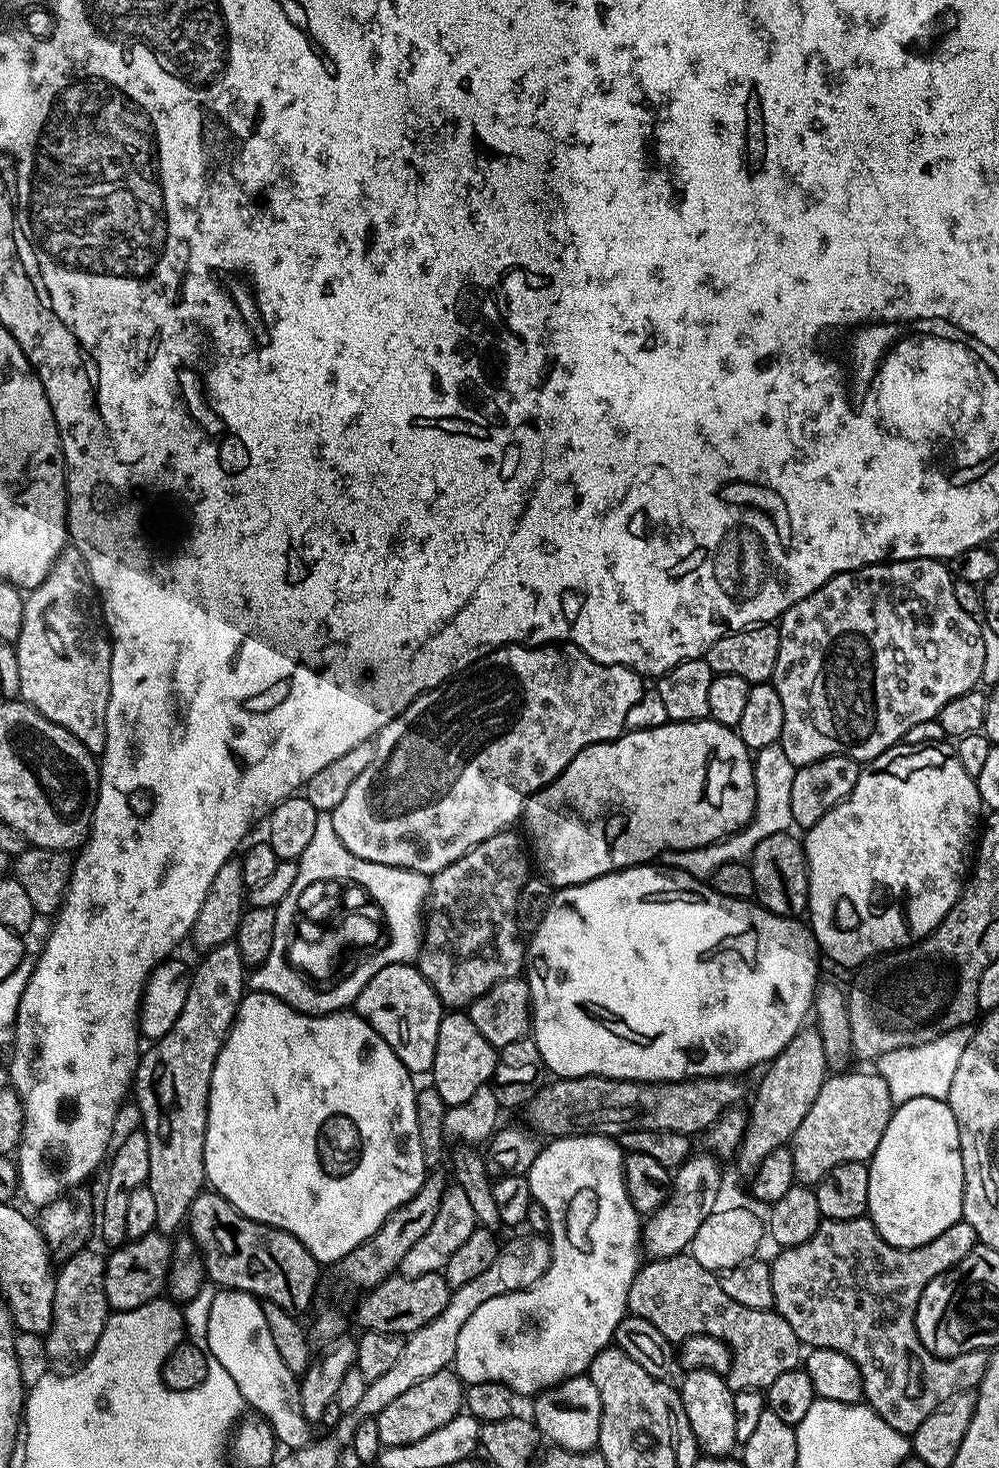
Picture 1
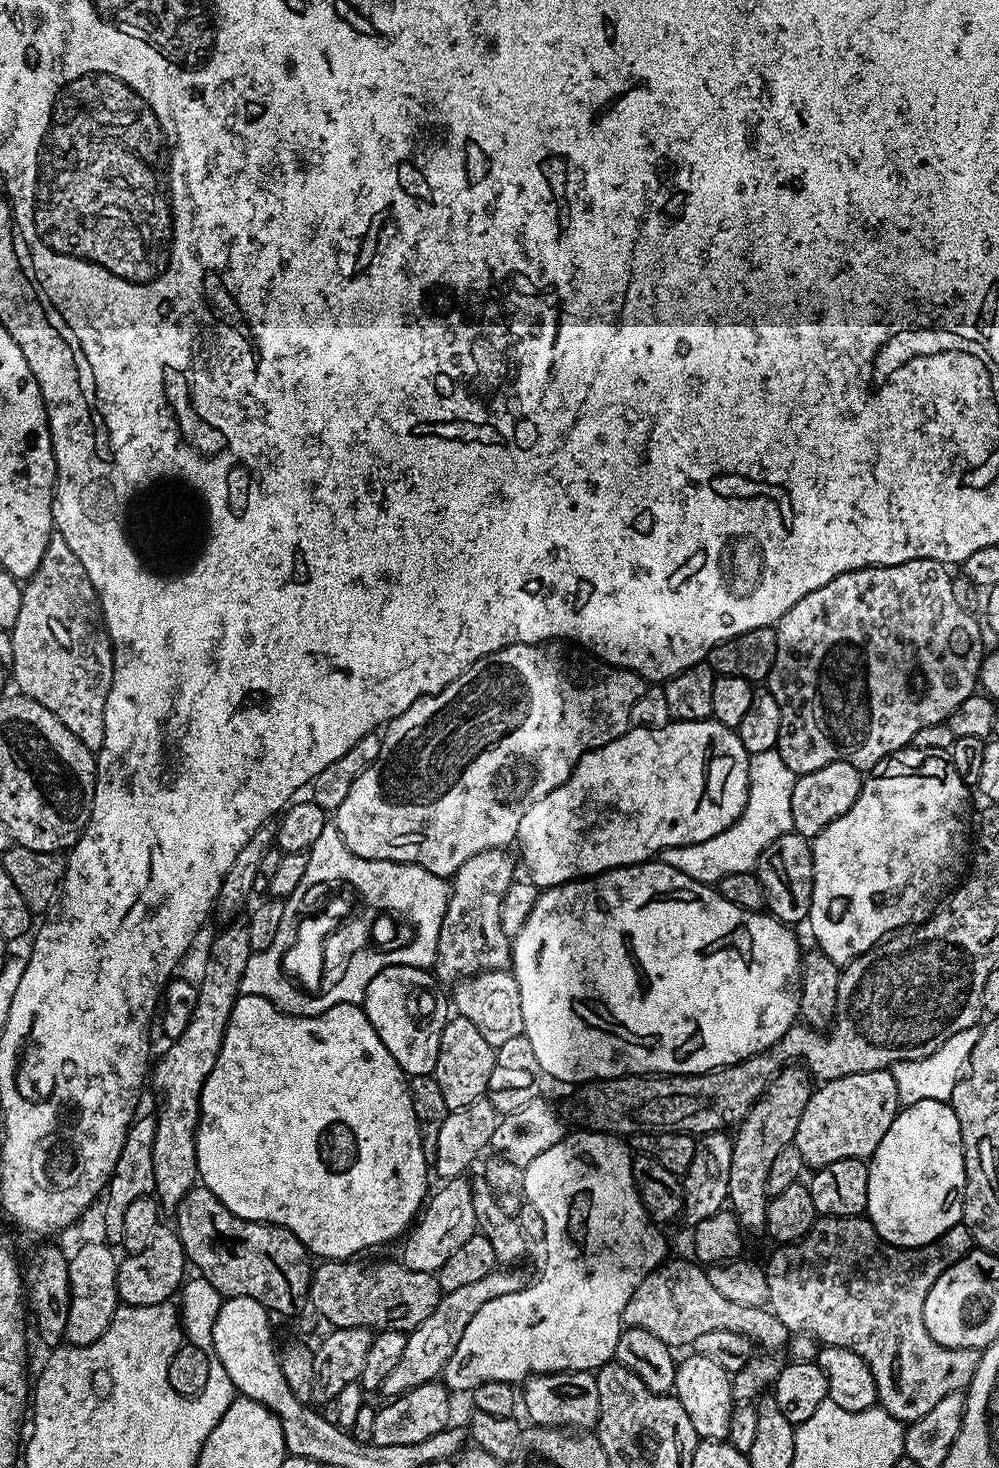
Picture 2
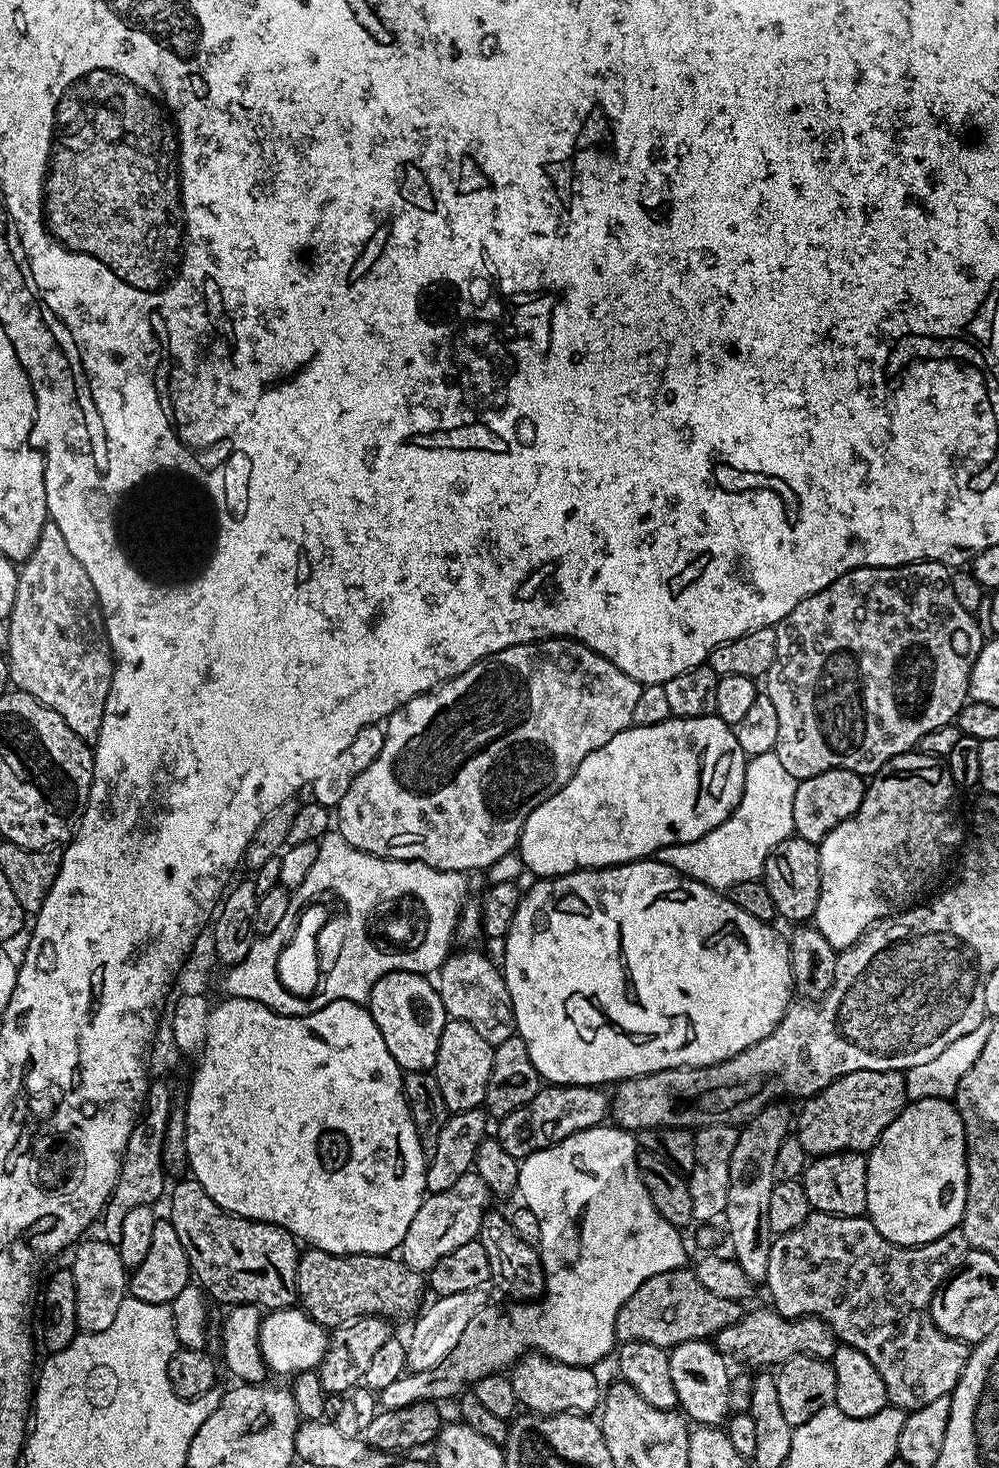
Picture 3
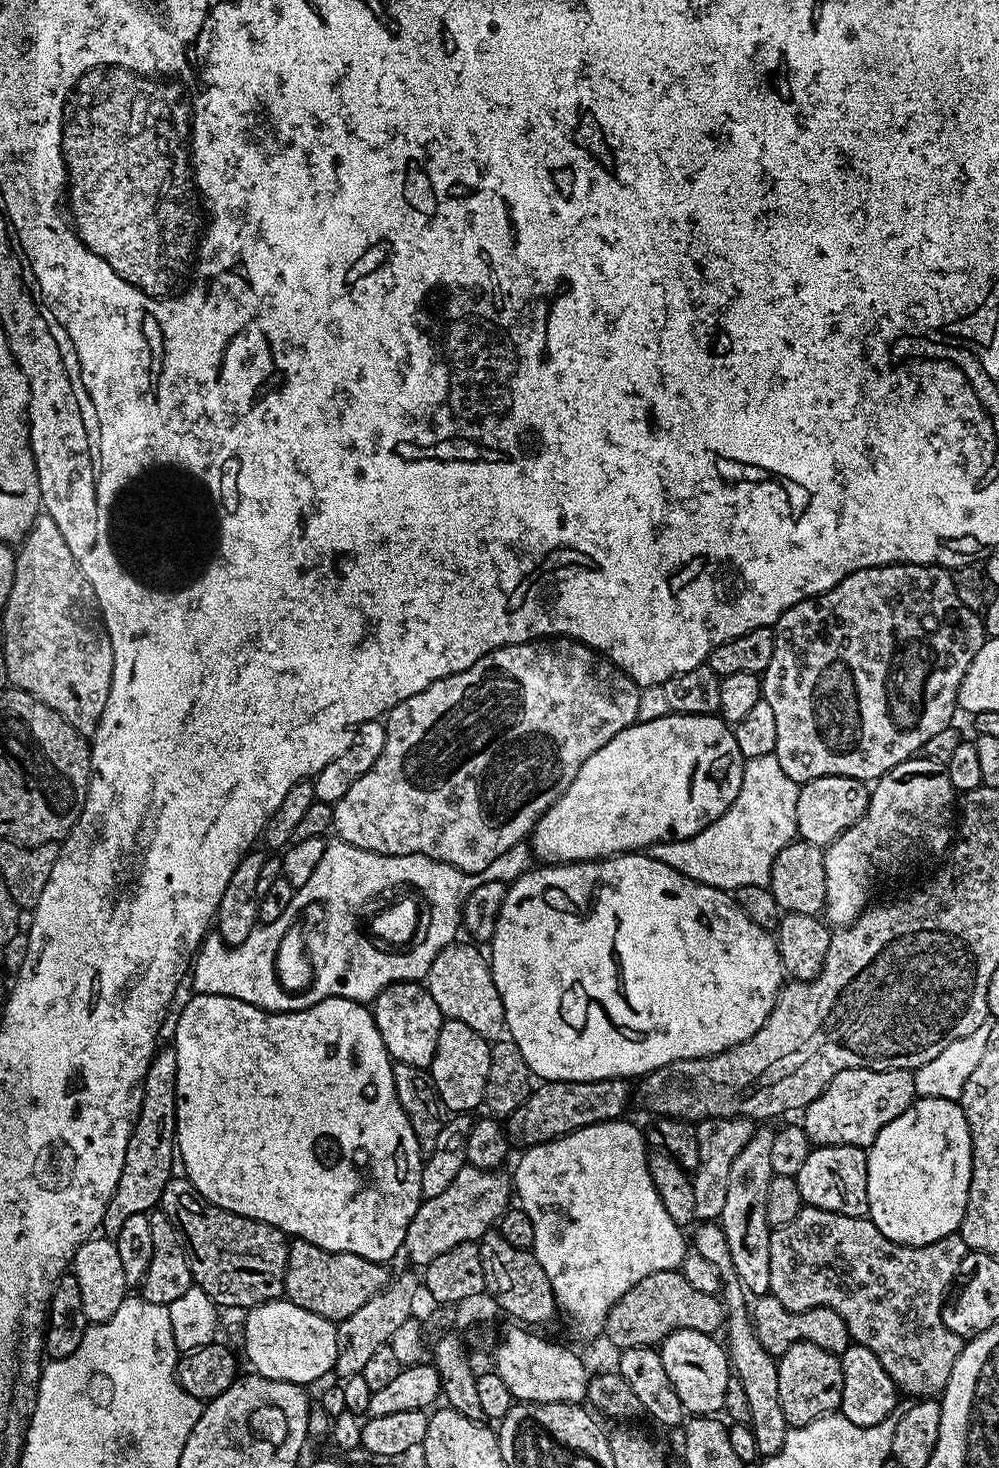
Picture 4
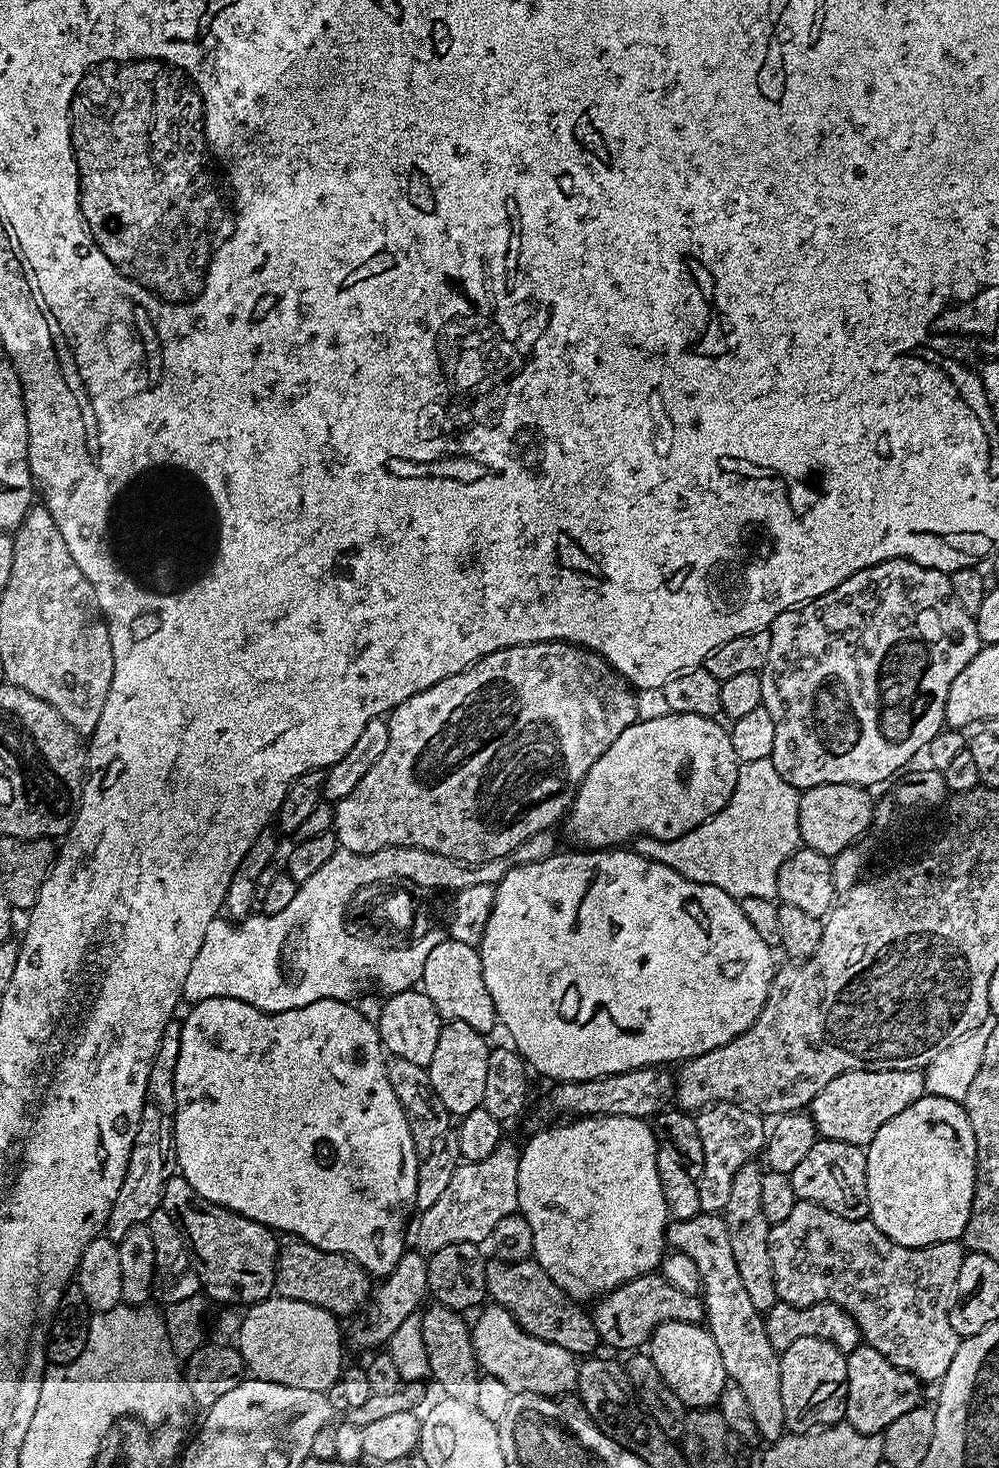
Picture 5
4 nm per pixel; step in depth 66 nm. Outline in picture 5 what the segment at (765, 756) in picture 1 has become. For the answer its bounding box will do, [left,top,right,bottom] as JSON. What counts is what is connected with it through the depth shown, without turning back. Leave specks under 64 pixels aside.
[634,759,801,900]

